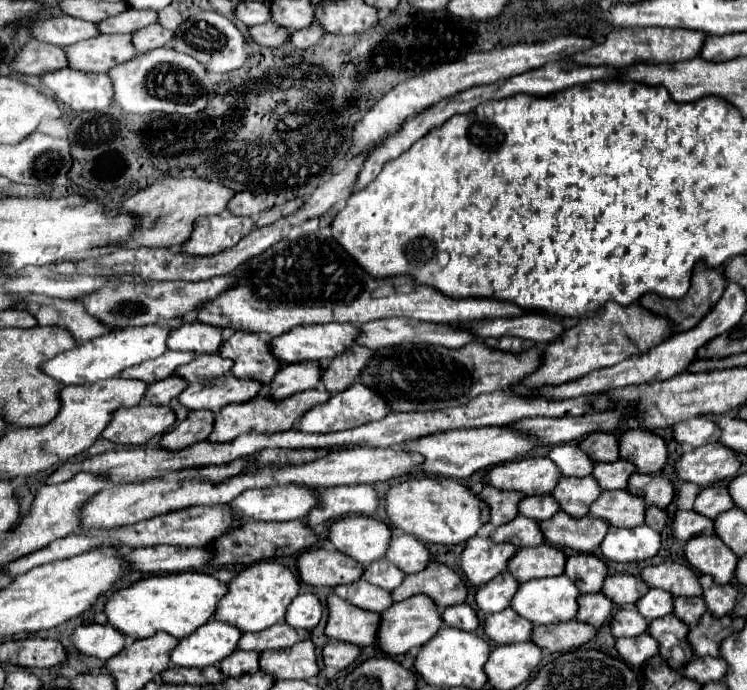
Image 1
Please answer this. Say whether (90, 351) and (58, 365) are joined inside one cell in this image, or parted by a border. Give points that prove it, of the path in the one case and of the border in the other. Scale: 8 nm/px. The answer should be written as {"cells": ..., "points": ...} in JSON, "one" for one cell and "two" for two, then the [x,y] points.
{"cells":"one","points":[[75,366]]}

